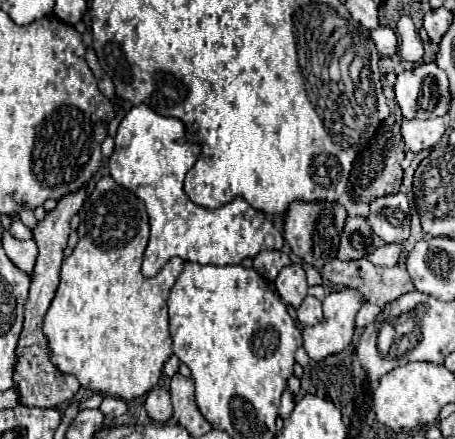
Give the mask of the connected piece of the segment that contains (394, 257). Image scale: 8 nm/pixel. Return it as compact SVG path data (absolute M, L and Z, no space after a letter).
M385 244L373 250L367 258L379 266L395 266L399 262L399 256L401 256L401 244Z

